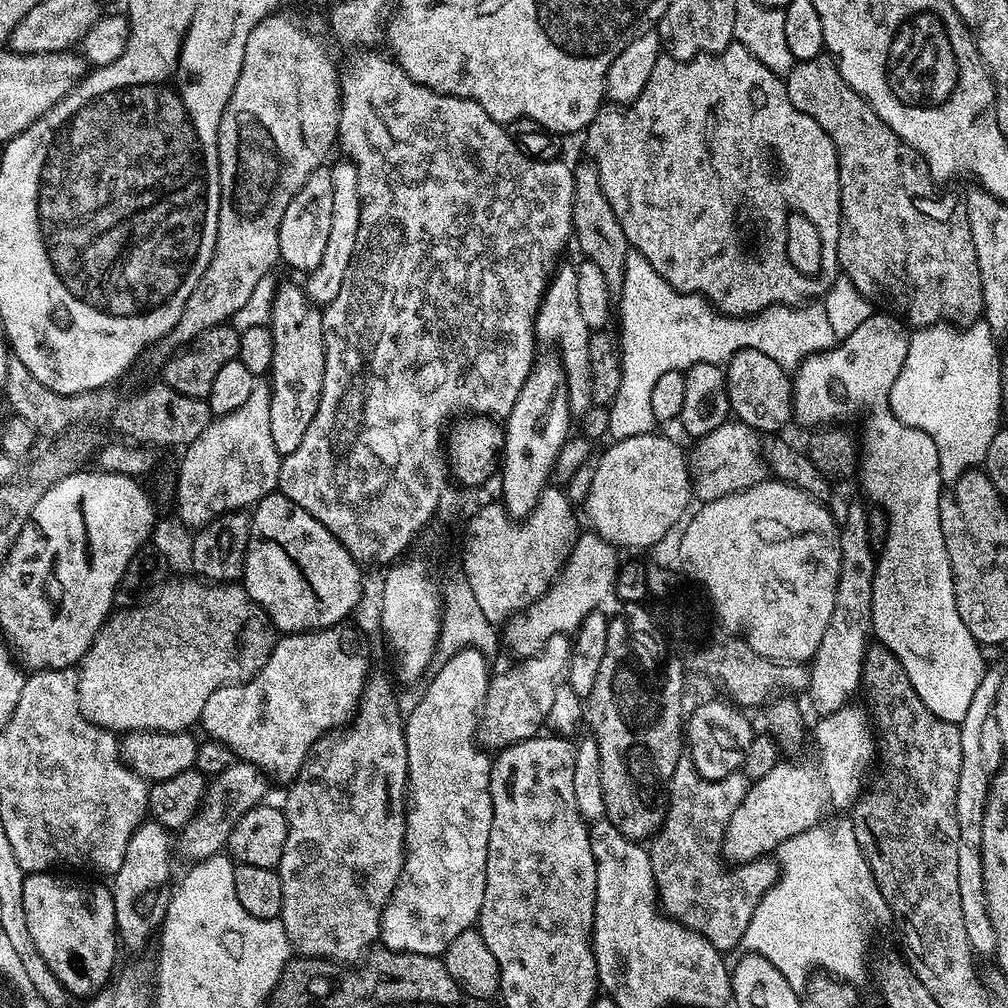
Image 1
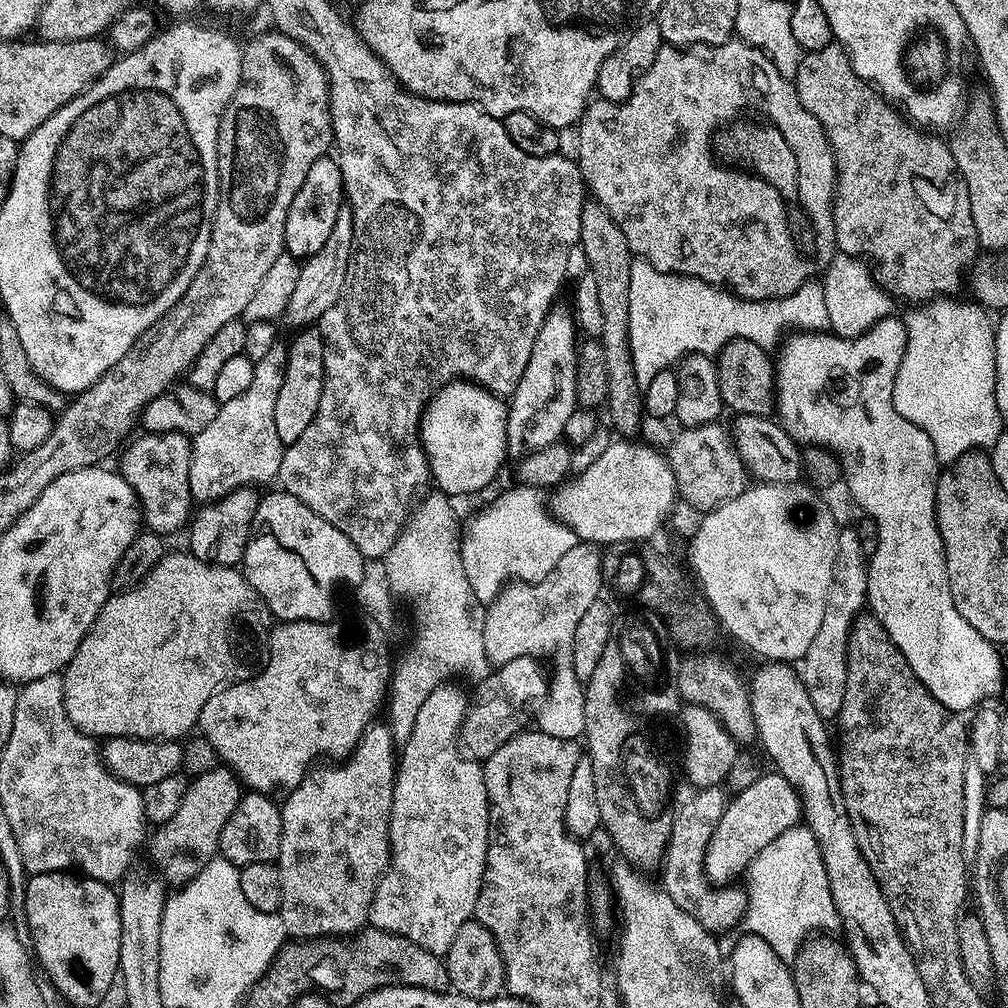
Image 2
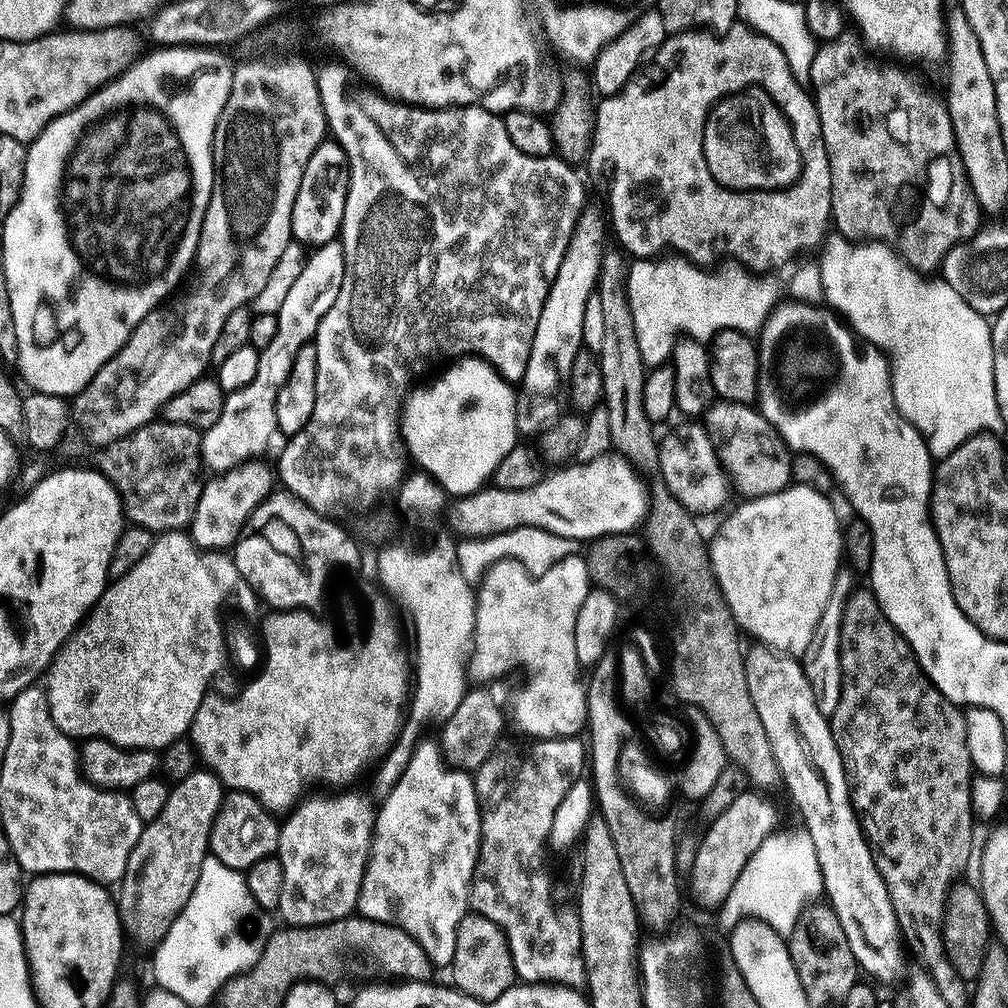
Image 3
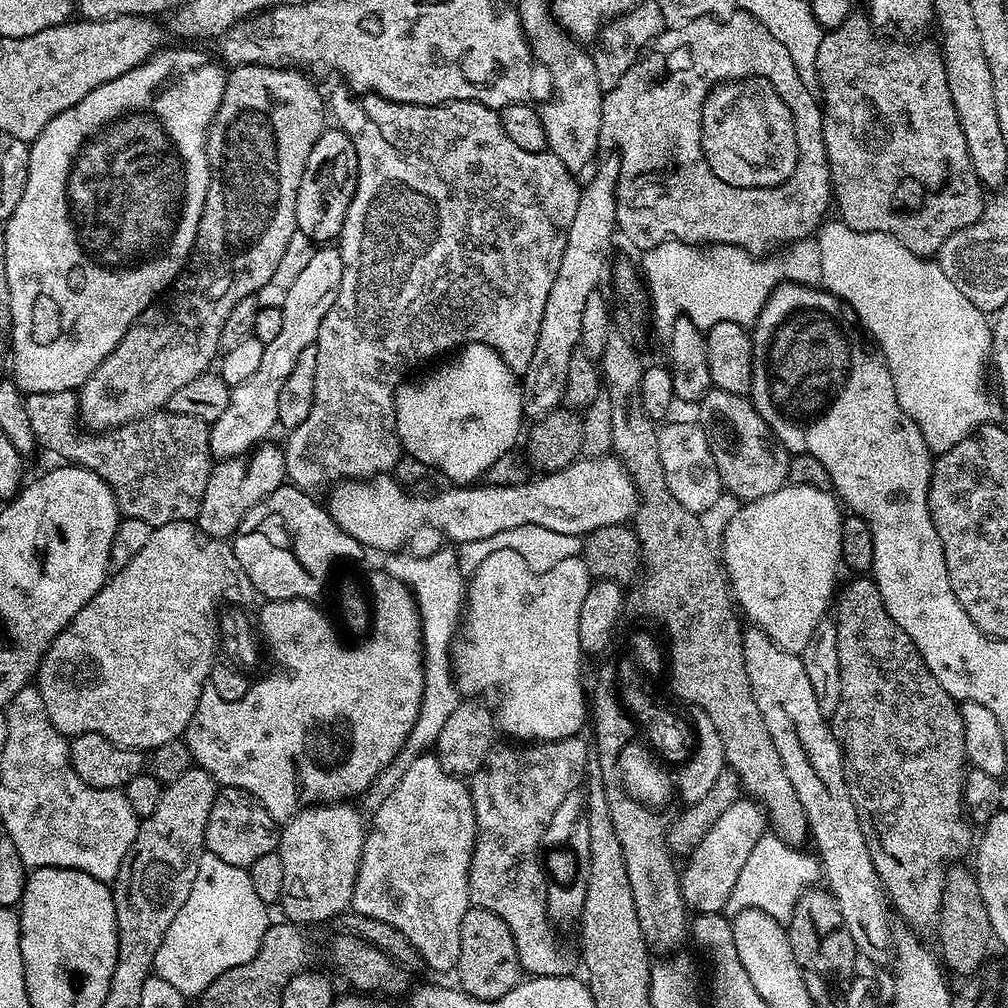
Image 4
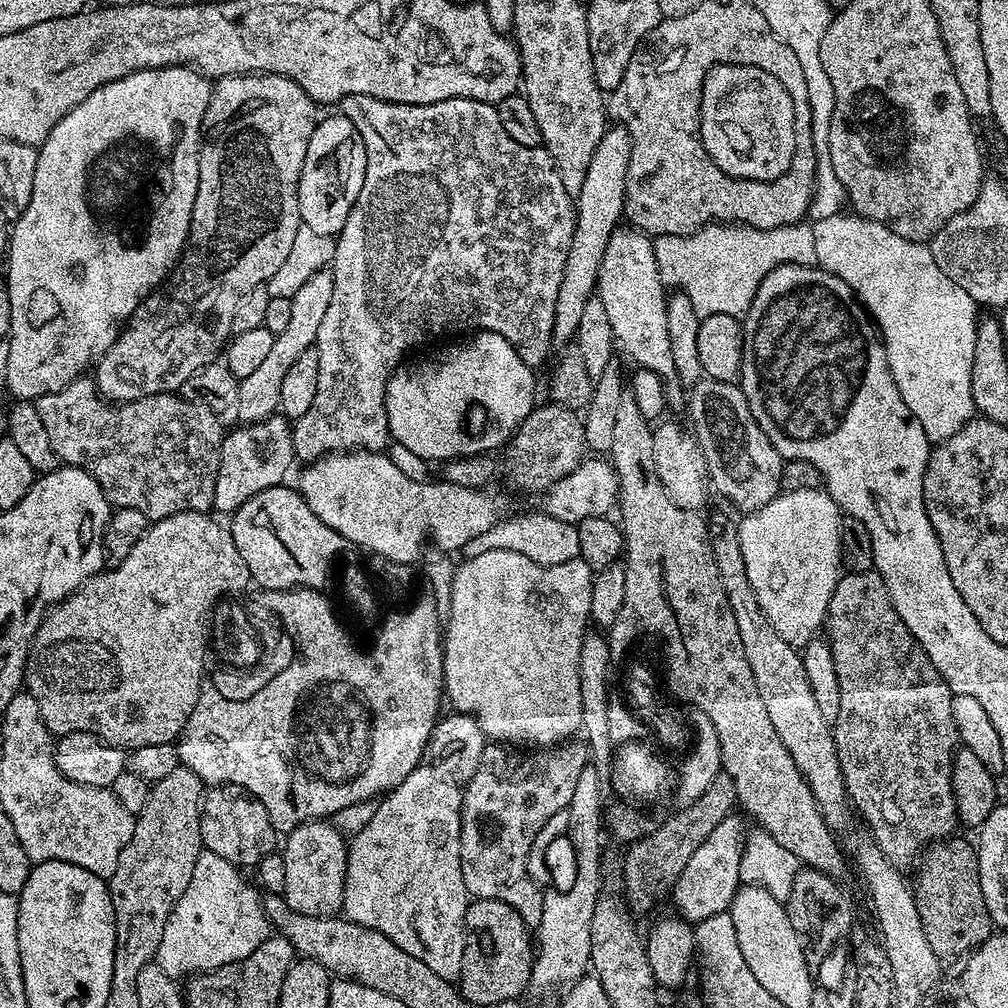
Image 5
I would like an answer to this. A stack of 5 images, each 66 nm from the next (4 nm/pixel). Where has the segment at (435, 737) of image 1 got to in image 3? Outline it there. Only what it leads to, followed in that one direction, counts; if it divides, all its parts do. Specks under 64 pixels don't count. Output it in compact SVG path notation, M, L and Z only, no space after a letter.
M421 739L405 772L379 805L376 829L372 832L372 853L357 904L359 915L406 930L426 950L433 965L451 965L458 926L470 912L468 895L479 857L480 800L476 796L476 781L465 769L453 768L444 759L435 739Z

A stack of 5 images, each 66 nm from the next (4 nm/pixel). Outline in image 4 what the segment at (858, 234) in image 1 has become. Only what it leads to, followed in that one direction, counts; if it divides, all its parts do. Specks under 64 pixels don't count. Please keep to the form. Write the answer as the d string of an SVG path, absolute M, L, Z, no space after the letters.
M853 14L846 18L846 22L842 22L842 26L825 31L818 46L817 82L824 109L824 145L828 155L828 169L832 175L834 208L840 211L837 212L839 219L843 220L846 226L859 232L881 232L893 236L899 244L906 246L906 250L916 256L932 258L939 253L942 242L946 242L950 234L978 222L978 218L984 213L986 190L976 177L976 171L972 169L970 154L966 150L966 138L958 122L958 110L954 110L954 98L950 96L950 86L946 82L943 55L936 50L931 52L924 44L891 44L876 35L880 34L867 15Z

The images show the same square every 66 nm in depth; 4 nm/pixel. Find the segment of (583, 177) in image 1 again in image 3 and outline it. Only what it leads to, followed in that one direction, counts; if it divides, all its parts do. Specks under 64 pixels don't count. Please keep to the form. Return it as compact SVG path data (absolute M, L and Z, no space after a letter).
M620 250L605 251L600 262L600 273L596 279L595 296L602 305L603 337L602 346L598 349L600 365L602 366L602 390L604 399L602 407L610 414L610 438L613 449L619 455L632 461L637 469L643 473L655 473L660 466L660 446L657 433L652 433L654 421L646 418L646 410L642 410L642 386L646 375L646 365L642 362L642 350L638 350L638 334L634 330L634 314L630 314L630 298L628 297L628 269L629 261L625 253Z

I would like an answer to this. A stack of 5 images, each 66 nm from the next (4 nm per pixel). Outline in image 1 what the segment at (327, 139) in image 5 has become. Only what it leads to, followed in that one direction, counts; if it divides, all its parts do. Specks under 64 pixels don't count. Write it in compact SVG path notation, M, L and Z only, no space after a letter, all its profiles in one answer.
M321 166L306 178L302 190L294 194L290 206L282 214L282 226L278 230L278 246L280 260L290 267L297 268L301 274L307 274L322 262L322 253L326 250L326 242L330 238L330 218L334 218L334 182L331 171Z

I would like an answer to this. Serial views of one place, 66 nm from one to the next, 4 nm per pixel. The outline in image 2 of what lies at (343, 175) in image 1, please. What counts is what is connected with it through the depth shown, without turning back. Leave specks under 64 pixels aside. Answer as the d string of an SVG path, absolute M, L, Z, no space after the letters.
M344 206L338 214L338 222L334 222L334 230L330 230L330 238L326 238L322 250L318 254L307 257L301 263L298 282L294 286L294 294L290 294L290 302L286 313L287 319L292 319L296 326L312 326L319 321L338 302L344 293L344 283L348 273L348 260L352 256L352 239L354 226L352 225L352 210Z

